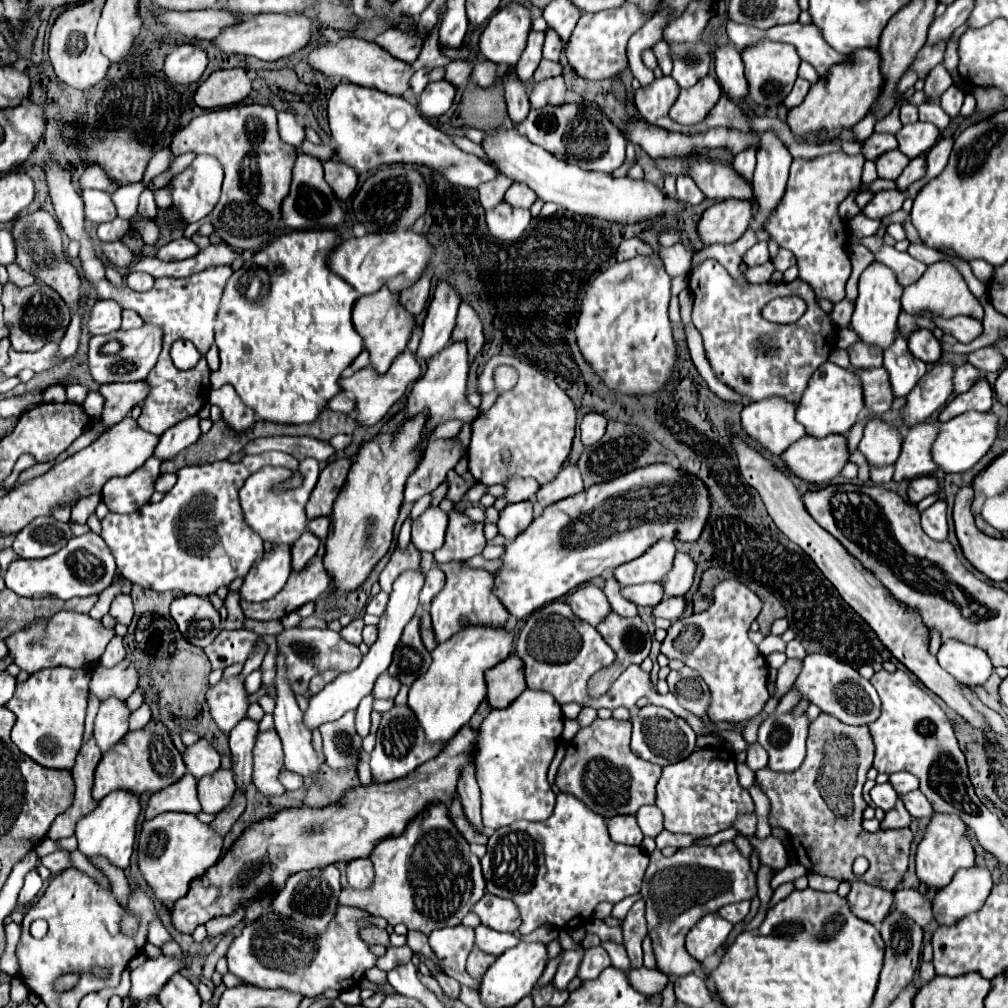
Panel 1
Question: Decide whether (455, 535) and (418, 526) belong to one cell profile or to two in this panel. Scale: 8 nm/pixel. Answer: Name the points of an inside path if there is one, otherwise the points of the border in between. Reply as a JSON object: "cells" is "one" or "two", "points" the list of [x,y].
{"cells":"two","points":[[433,553],[436,552],[436,550],[442,548],[442,546],[444,545],[446,530],[449,524],[449,513]]}

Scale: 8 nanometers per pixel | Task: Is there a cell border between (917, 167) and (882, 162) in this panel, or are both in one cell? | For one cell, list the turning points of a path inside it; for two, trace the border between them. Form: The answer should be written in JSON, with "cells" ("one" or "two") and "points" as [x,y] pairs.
{"cells":"two","points":[[896,181],[896,178],[898,178],[898,176],[900,176],[900,174],[906,169],[906,166],[910,164],[911,159]]}

